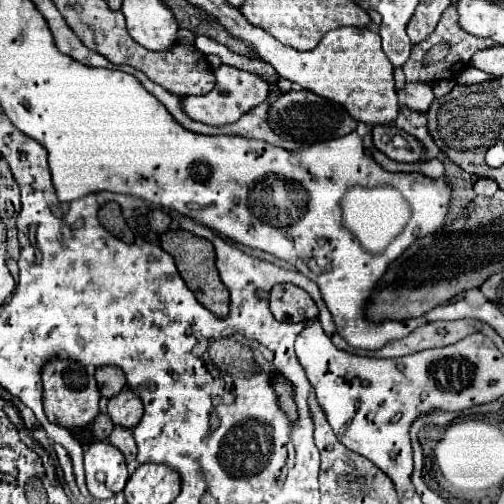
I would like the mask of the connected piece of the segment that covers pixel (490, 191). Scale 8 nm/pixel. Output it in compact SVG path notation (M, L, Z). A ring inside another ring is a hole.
M477 178L477 182L473 184L473 192L477 196L493 196L497 190L499 190L497 182L493 182L489 178Z

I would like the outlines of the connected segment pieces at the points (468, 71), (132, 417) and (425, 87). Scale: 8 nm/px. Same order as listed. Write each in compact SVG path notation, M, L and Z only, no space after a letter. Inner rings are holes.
M465 68L461 74L457 74L455 76L455 80L459 82L459 84L477 84L477 82L483 82L483 80L493 80L495 76L489 76L489 74L485 74L485 72L481 72L481 70L477 70L477 68Z
M125 388L125 390L121 390L117 396L113 396L109 400L107 414L113 420L113 424L133 430L139 424L139 420L143 418L141 398L135 392Z
M407 84L405 86L405 106L409 110L425 114L434 98L433 90L429 84Z

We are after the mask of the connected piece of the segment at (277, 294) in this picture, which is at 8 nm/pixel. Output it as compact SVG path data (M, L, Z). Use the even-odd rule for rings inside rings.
M277 284L271 290L271 312L279 322L303 322L317 316L317 306L303 288Z

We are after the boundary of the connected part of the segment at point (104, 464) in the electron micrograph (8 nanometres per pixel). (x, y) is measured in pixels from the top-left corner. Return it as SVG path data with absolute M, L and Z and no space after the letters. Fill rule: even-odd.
M93 442L85 452L85 482L97 500L113 498L125 488L129 474L123 454L109 442Z

